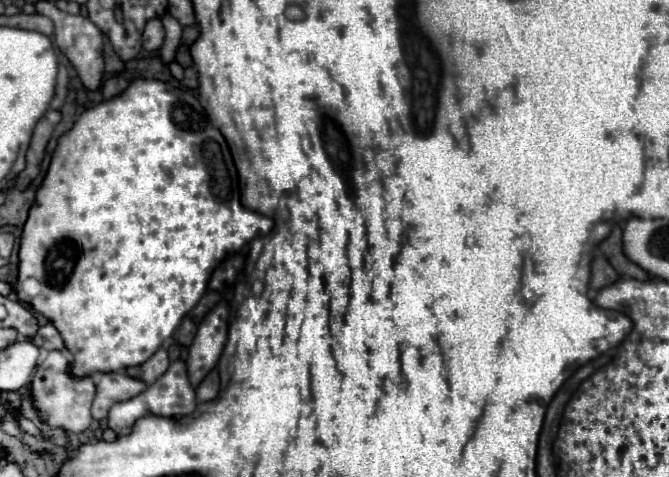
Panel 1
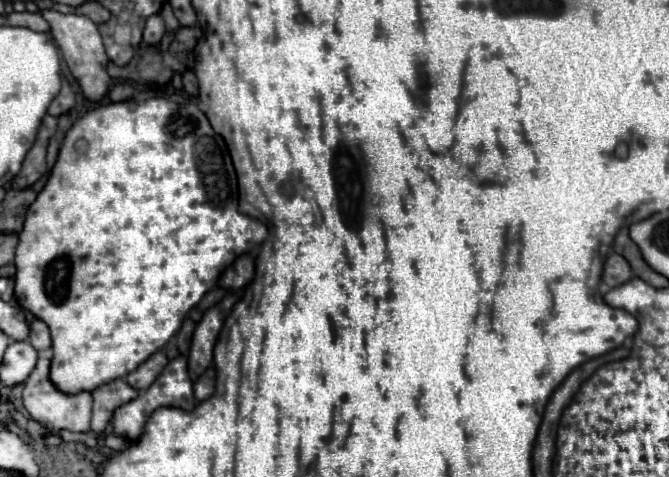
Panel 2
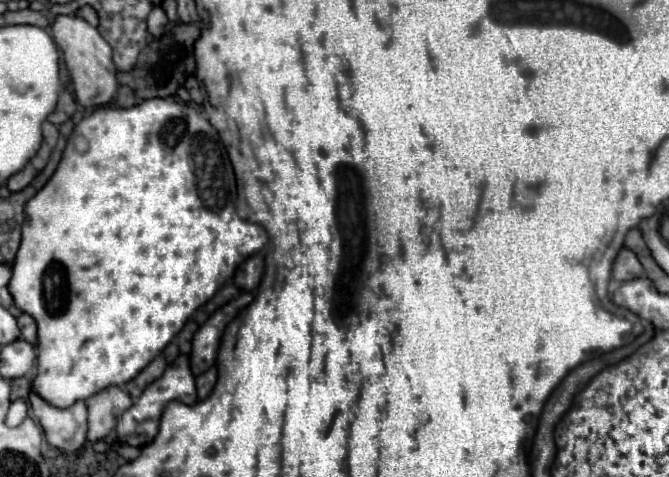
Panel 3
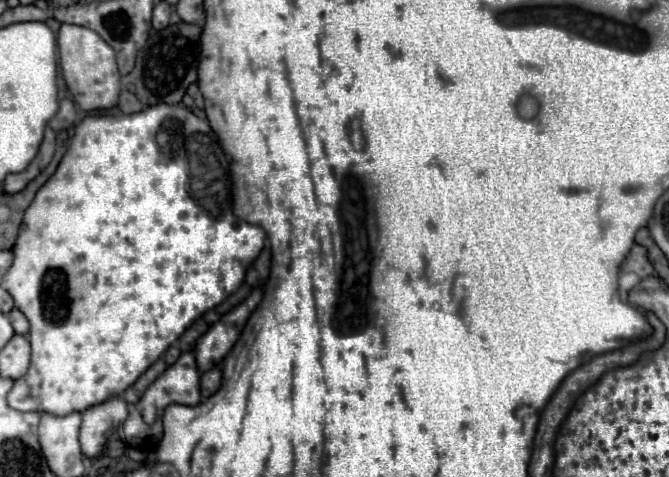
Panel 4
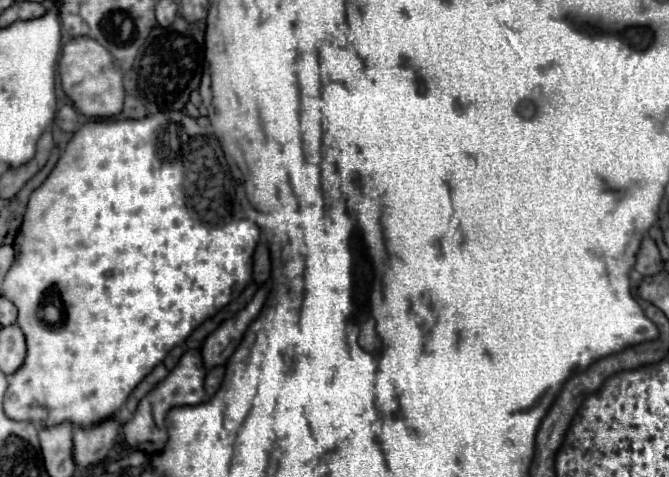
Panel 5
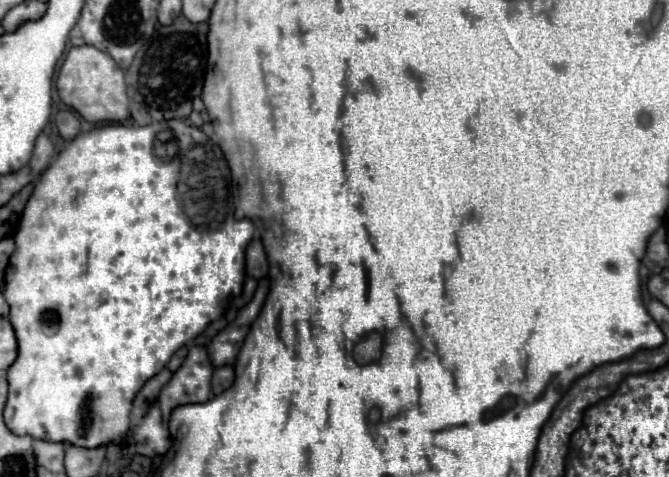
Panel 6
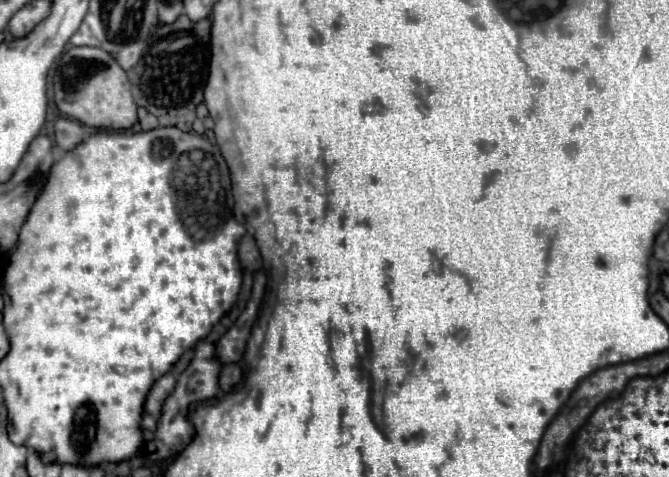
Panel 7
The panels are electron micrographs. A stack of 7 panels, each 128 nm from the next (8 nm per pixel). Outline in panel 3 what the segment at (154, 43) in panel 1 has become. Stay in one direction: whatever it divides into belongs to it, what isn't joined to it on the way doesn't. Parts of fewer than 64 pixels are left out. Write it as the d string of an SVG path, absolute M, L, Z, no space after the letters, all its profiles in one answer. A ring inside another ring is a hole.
M156 6L156 8L150 12L150 16L148 16L148 32L150 32L152 36L160 36L160 34L164 32L166 22L168 22L166 12L164 12L160 6Z

